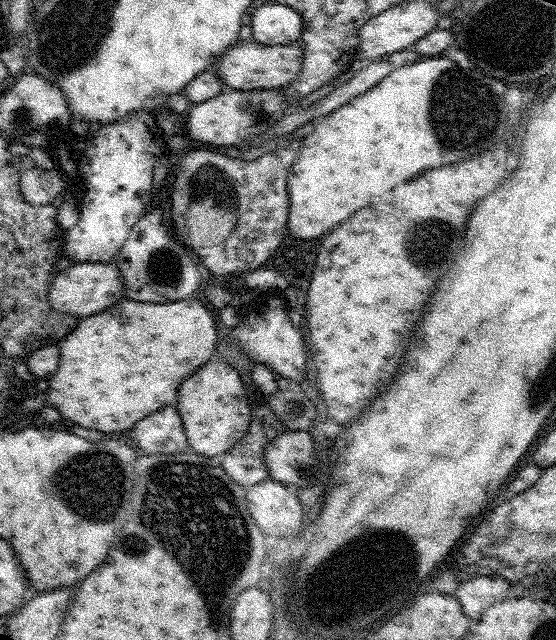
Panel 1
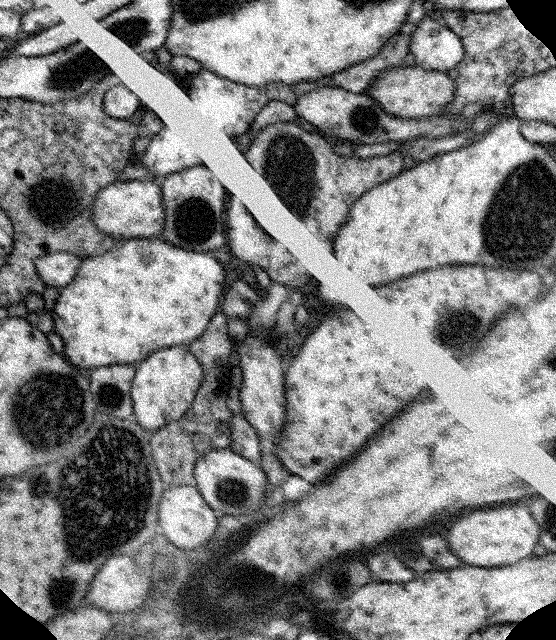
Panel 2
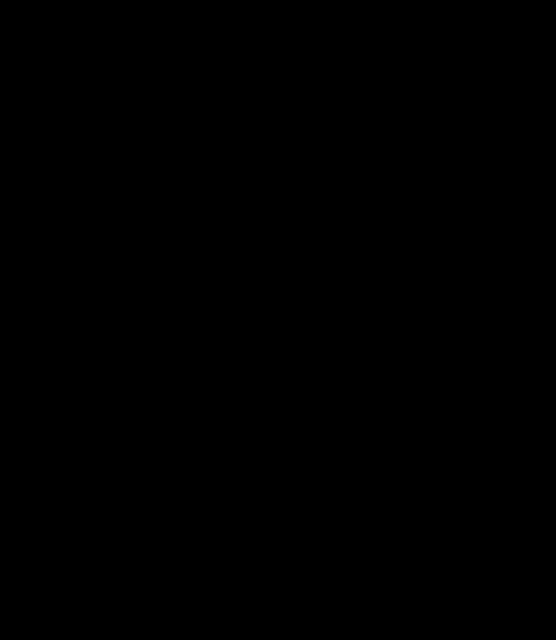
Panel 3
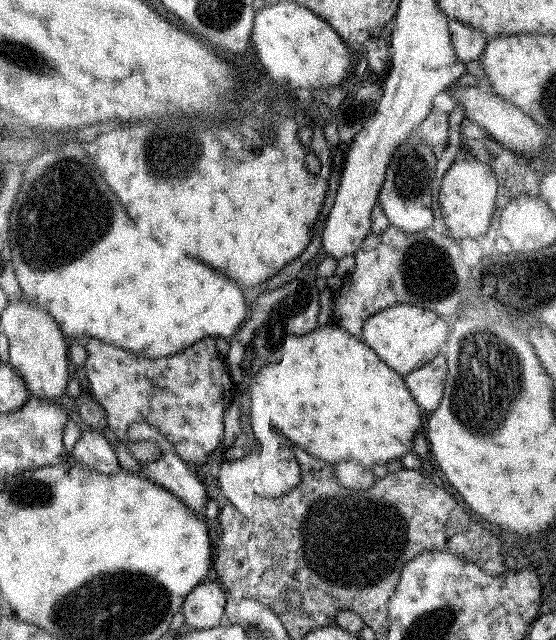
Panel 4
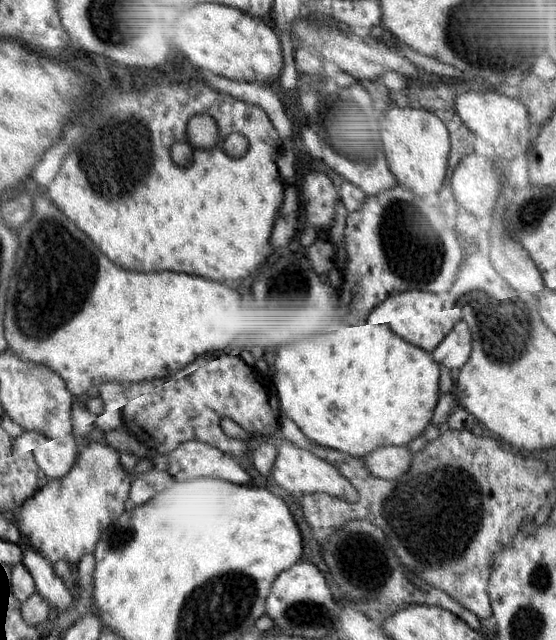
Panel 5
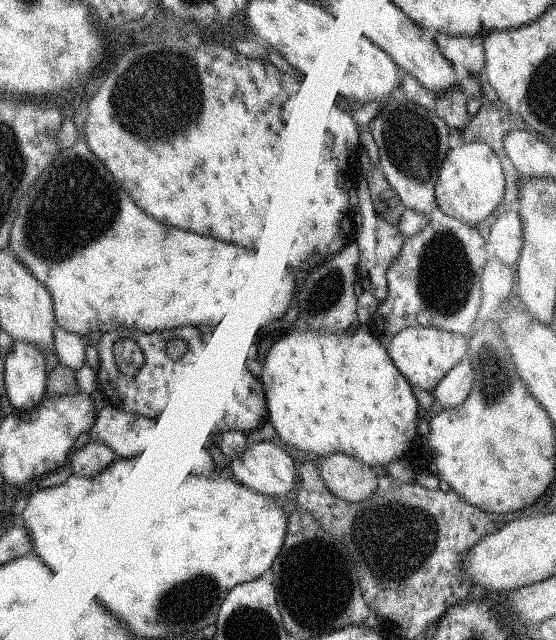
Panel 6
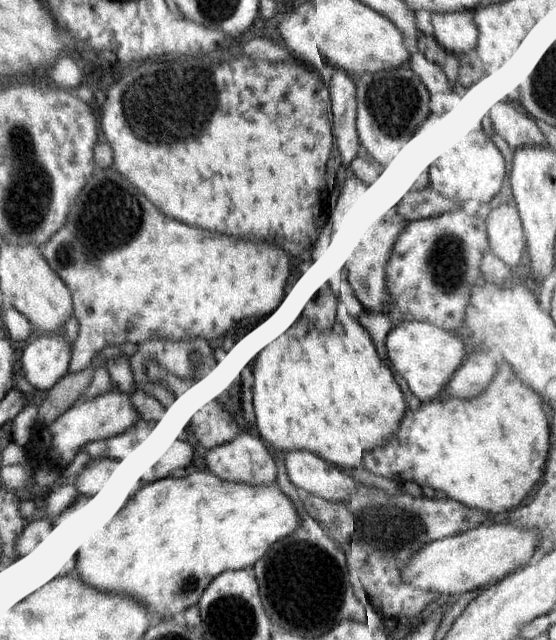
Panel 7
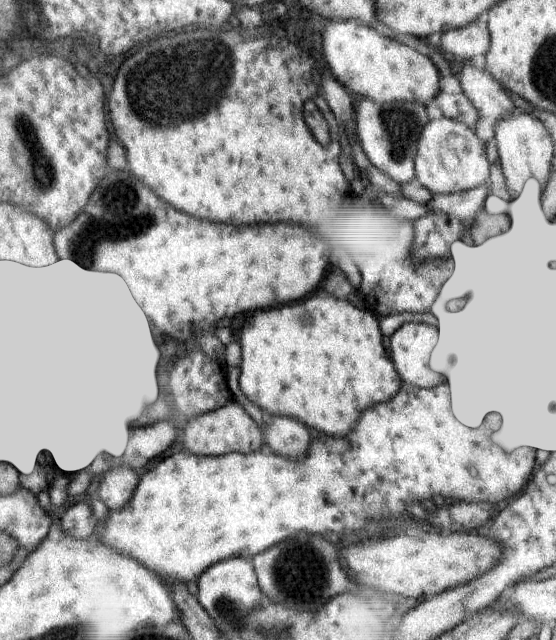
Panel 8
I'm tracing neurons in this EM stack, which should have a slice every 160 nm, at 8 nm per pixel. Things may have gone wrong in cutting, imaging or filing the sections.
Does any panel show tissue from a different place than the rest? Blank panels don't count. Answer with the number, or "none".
none

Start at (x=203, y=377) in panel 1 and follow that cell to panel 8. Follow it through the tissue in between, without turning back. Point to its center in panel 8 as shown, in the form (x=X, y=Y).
(x=424, y=356)

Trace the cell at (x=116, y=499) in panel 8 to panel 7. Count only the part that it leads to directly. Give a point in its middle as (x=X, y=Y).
(x=98, y=478)

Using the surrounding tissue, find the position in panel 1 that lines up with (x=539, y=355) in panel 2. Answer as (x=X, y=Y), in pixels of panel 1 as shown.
(x=533, y=249)

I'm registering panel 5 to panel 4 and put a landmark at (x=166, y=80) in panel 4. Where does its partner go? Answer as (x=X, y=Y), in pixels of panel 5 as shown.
(x=82, y=110)

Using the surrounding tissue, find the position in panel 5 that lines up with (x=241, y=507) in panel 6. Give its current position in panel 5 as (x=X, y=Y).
(x=267, y=498)

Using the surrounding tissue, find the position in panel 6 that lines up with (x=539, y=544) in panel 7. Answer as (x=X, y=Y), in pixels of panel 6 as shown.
(x=548, y=548)

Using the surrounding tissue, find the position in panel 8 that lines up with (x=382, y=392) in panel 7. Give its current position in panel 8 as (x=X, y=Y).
(x=383, y=388)

